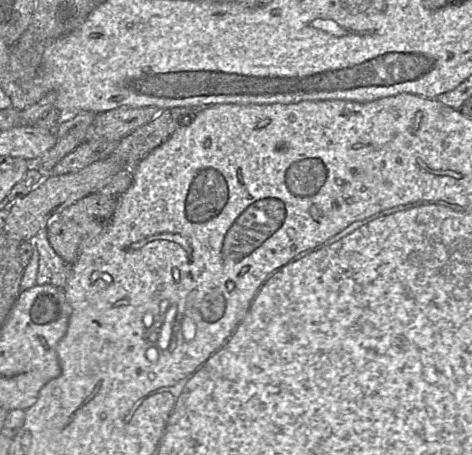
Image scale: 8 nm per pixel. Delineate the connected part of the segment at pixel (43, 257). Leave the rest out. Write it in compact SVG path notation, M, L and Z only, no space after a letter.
M40 230L33 238L33 246L39 253L36 285L49 284L64 288L71 274L71 265L66 263L52 248L47 230Z

